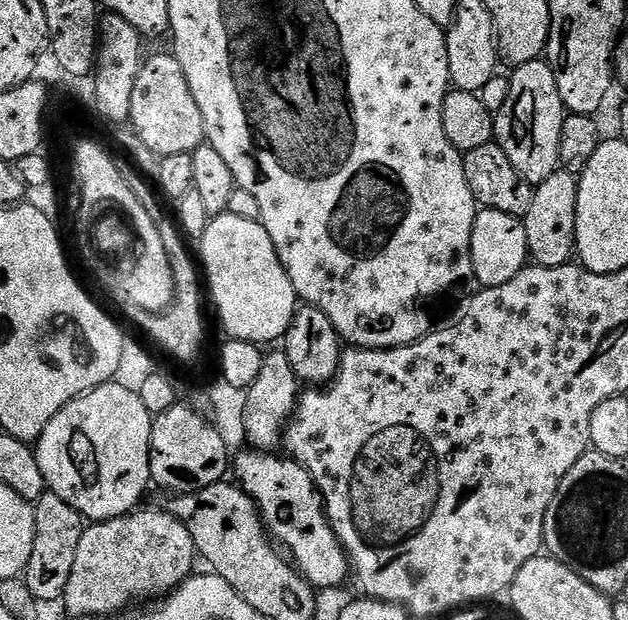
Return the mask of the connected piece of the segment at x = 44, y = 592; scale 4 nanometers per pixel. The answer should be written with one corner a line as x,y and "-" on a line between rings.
46,491
41,499
37,500
34,507
36,510
34,514
34,550
30,554
30,562
22,579
30,586
30,594
34,594
34,598
38,602
59,601
66,590
66,582
70,582
70,570
74,570
74,557
78,555
78,542
82,542
86,521
78,514
78,510
74,510
74,506
62,502
62,498
58,498
58,494
50,491

